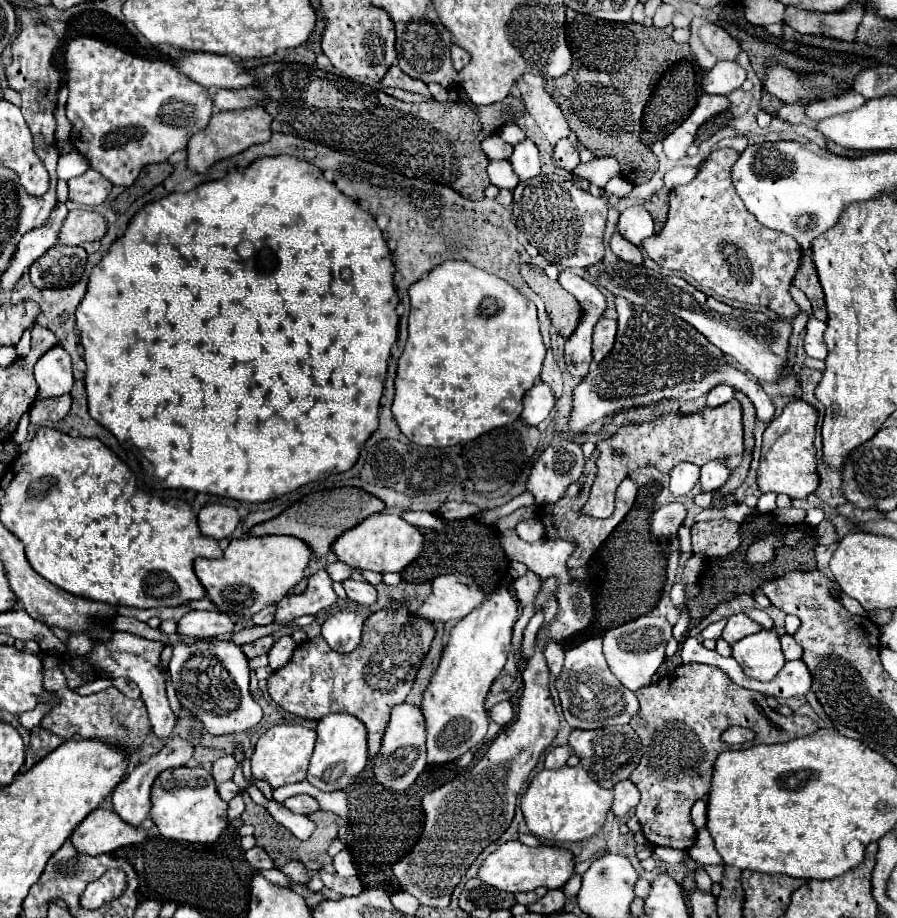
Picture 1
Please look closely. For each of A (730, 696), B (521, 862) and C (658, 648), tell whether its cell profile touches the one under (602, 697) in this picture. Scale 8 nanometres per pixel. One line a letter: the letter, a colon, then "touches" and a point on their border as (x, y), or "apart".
A: touches (638, 706)
B: apart
C: touches (609, 668)

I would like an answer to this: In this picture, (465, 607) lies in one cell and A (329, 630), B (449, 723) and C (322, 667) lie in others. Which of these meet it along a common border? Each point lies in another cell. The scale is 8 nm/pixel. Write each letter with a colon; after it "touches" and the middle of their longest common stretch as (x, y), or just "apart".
A: apart
B: touches (476, 607)
C: touches (423, 617)

